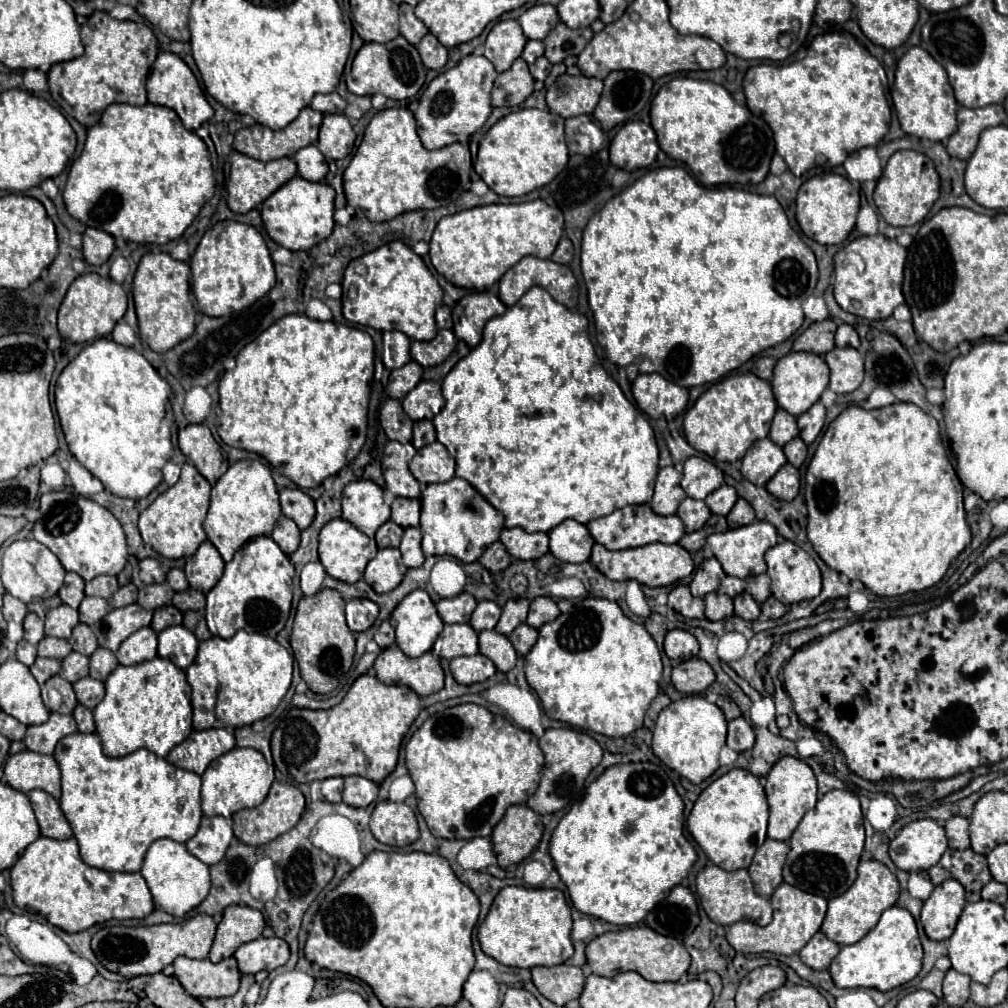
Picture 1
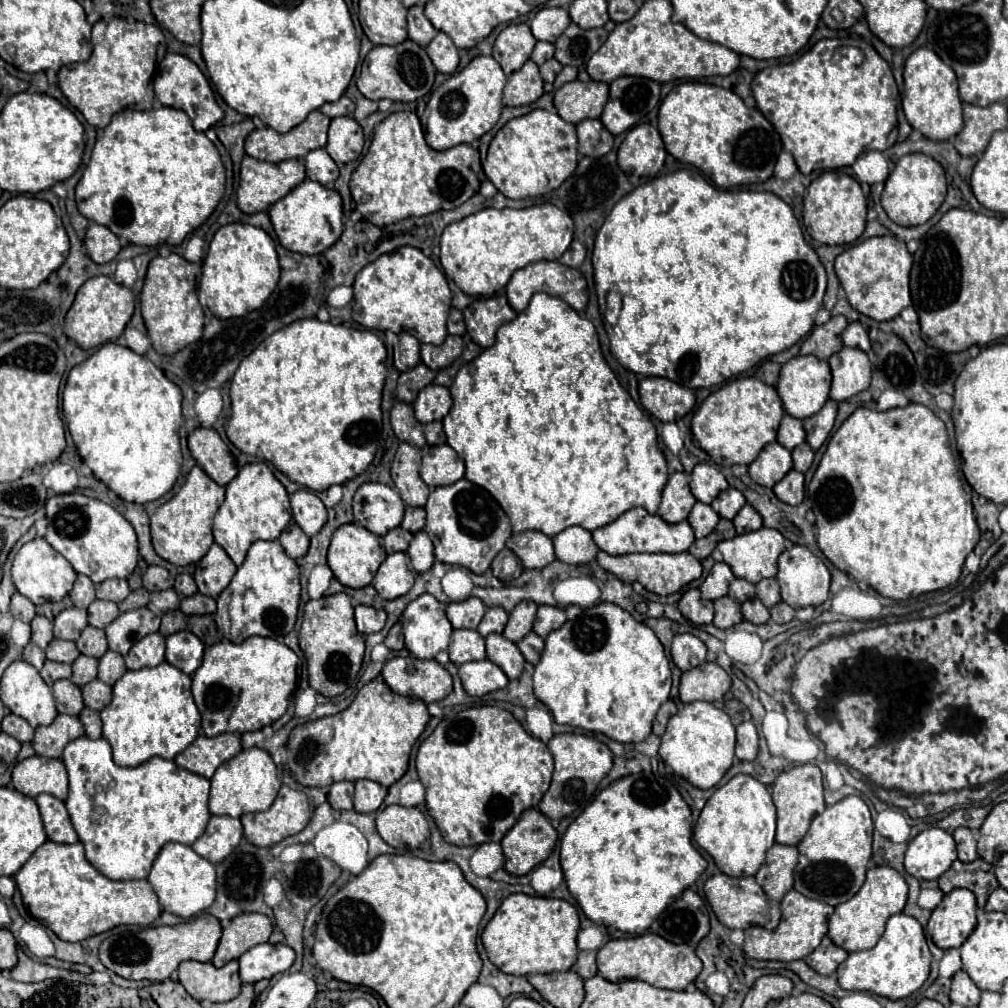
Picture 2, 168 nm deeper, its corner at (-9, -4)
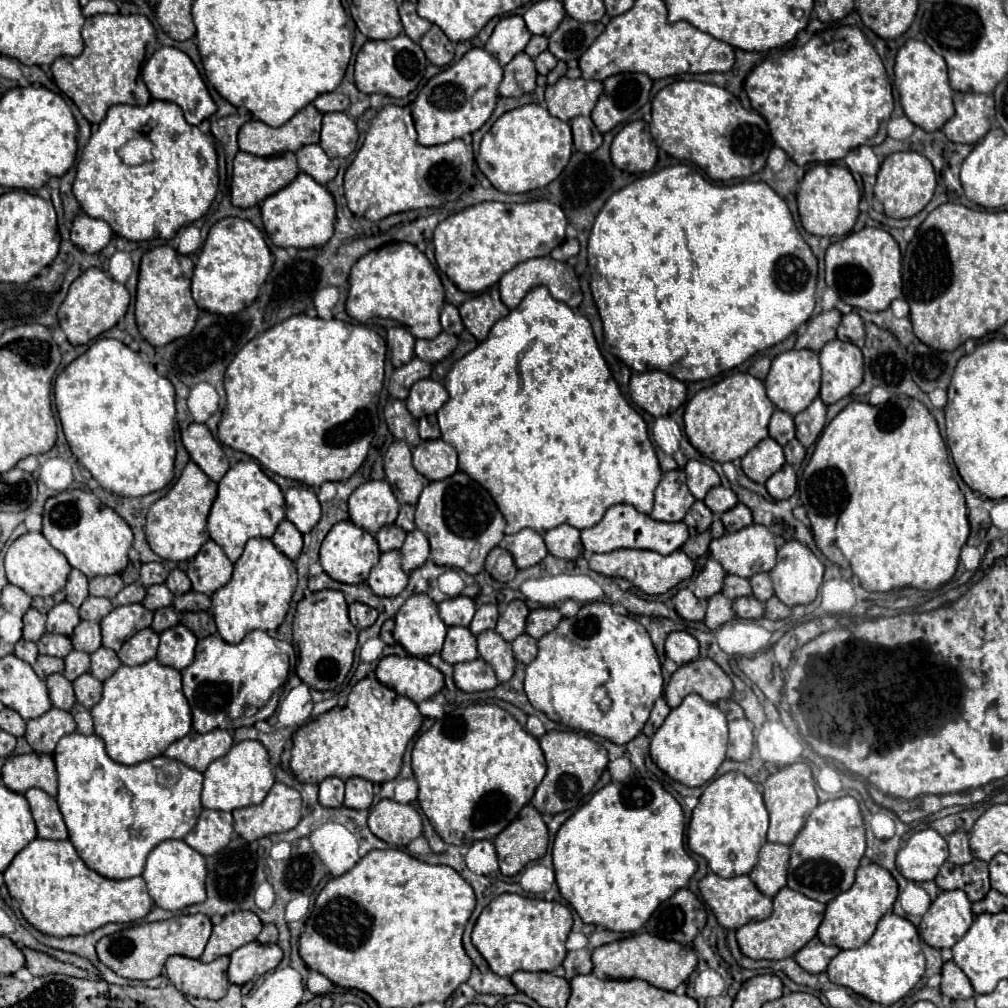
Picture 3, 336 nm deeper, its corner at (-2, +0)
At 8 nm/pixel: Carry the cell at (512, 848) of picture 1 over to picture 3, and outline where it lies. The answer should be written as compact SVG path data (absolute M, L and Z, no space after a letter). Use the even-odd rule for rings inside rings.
M526 804L520 816L496 836L494 846L504 876L514 876L528 862L542 858L548 848L548 828L540 812L532 804Z

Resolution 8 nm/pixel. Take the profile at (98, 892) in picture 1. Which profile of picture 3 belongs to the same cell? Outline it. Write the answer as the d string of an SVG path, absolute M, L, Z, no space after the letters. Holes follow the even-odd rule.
M32 840L4 870L4 880L10 896L20 904L20 912L28 924L50 936L82 936L108 922L136 922L142 920L154 904L144 878L136 876L128 880L110 880L100 876L82 862L70 840Z

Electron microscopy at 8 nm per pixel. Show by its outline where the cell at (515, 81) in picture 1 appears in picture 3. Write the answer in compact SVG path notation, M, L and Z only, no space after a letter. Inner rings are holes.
M520 52L516 54L510 64L504 66L504 80L500 82L500 96L522 96L536 88L536 68L534 60Z

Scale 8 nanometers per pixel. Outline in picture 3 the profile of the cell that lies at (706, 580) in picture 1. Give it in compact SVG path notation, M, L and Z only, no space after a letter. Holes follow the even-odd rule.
M708 558L702 572L694 578L694 596L708 600L710 596L718 594L722 590L724 576L726 576L726 572L720 566L720 562L716 562L714 558Z

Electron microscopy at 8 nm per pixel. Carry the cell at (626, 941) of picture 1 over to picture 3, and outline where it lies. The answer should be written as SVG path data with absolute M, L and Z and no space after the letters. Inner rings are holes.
M634 934L612 944L604 944L592 952L592 962L594 962L594 976L598 976L600 980L640 978L668 992L674 992L680 984L684 984L698 964L696 952L690 946L676 944L672 940L662 940L652 934Z

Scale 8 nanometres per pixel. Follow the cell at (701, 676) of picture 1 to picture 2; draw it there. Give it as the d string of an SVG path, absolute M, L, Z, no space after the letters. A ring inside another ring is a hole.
M703 662L697 668L691 668L683 672L681 684L679 684L679 698L681 702L713 702L725 696L725 692L731 688L729 674L713 662Z

